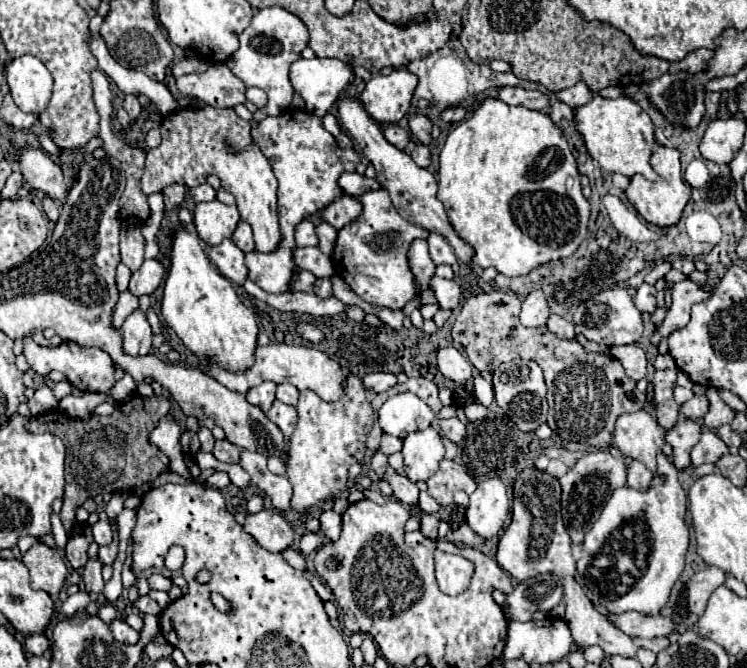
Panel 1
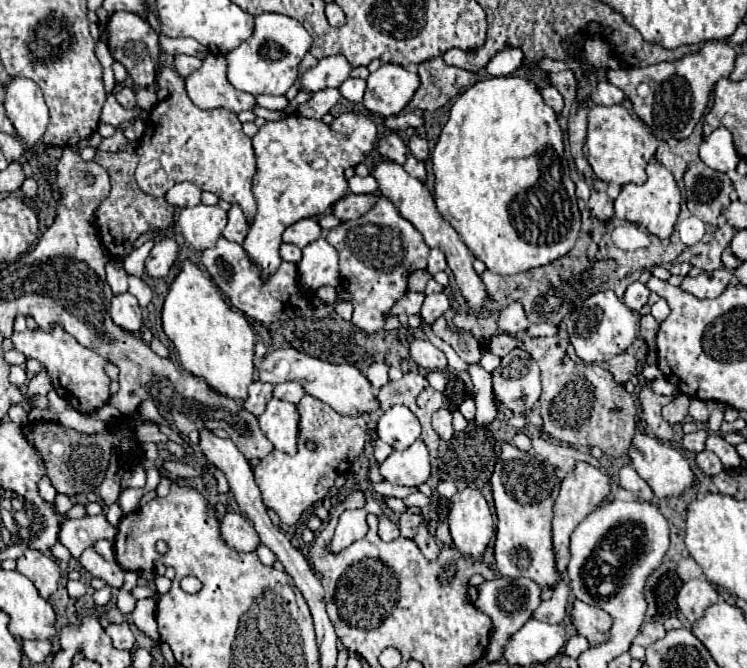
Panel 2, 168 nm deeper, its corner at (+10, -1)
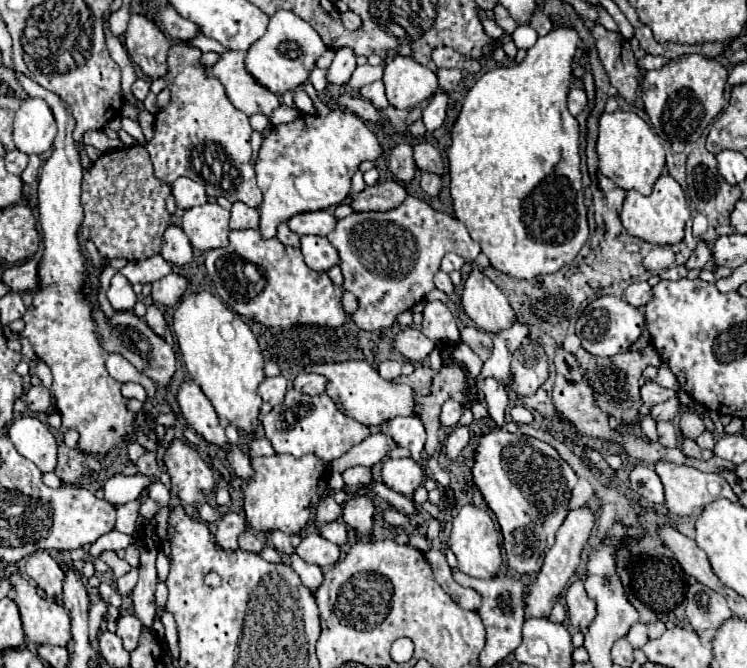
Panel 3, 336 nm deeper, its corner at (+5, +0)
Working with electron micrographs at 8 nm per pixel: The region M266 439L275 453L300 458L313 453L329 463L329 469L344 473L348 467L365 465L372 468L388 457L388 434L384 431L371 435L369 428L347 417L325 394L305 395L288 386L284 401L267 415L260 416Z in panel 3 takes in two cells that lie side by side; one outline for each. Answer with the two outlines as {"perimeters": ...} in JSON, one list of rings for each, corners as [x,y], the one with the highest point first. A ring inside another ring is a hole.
{"perimeters":[[[[291,385],[287,388],[284,401],[275,405],[267,415],[260,416],[260,423],[275,453],[297,458],[313,453],[329,464],[371,435],[366,425],[347,417],[330,397],[325,394],[305,395],[293,389]]],[[[384,431],[369,435],[366,440],[352,446],[338,459],[334,459],[329,464],[329,469],[333,472],[344,473],[348,467],[365,465],[372,468],[388,457],[389,448],[388,434]]]]}

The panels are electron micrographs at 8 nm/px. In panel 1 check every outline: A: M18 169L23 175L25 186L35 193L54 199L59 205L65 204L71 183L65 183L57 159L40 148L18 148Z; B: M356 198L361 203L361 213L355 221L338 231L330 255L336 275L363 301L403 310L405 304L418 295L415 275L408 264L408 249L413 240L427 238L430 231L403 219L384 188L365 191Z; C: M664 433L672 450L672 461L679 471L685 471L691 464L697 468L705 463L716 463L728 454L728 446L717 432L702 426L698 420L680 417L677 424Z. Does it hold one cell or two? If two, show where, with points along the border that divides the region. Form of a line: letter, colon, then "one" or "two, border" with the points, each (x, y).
A: one
B: one
C: two, border (702, 426), (698, 440), (690, 448), (689, 460), (692, 463)

